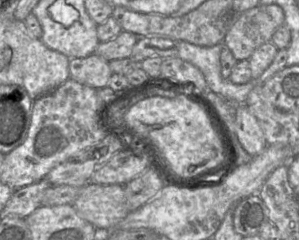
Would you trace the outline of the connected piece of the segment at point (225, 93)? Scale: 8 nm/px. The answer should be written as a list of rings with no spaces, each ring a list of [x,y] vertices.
[[[177,41],[177,57],[197,67],[206,80],[208,88],[229,102],[244,104],[256,81],[236,85],[221,75],[220,53],[224,43],[212,47],[197,46]]]

